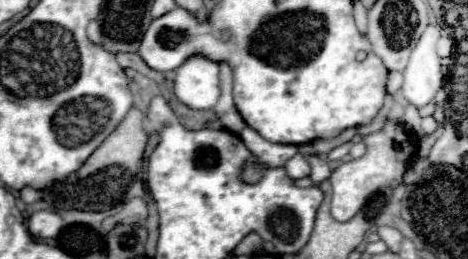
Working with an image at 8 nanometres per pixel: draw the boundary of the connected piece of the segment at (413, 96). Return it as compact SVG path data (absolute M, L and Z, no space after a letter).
M422 40L404 70L404 84L402 94L404 98L414 104L416 108L426 106L434 100L438 88L442 86L442 72L440 72L440 56L436 54L434 44Z

